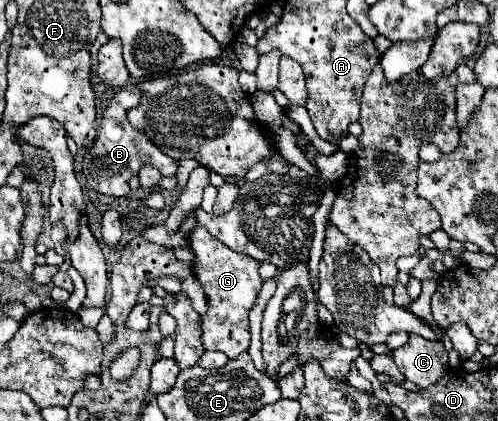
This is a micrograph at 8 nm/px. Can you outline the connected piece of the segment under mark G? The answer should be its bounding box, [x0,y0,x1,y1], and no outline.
[190,227,262,359]

